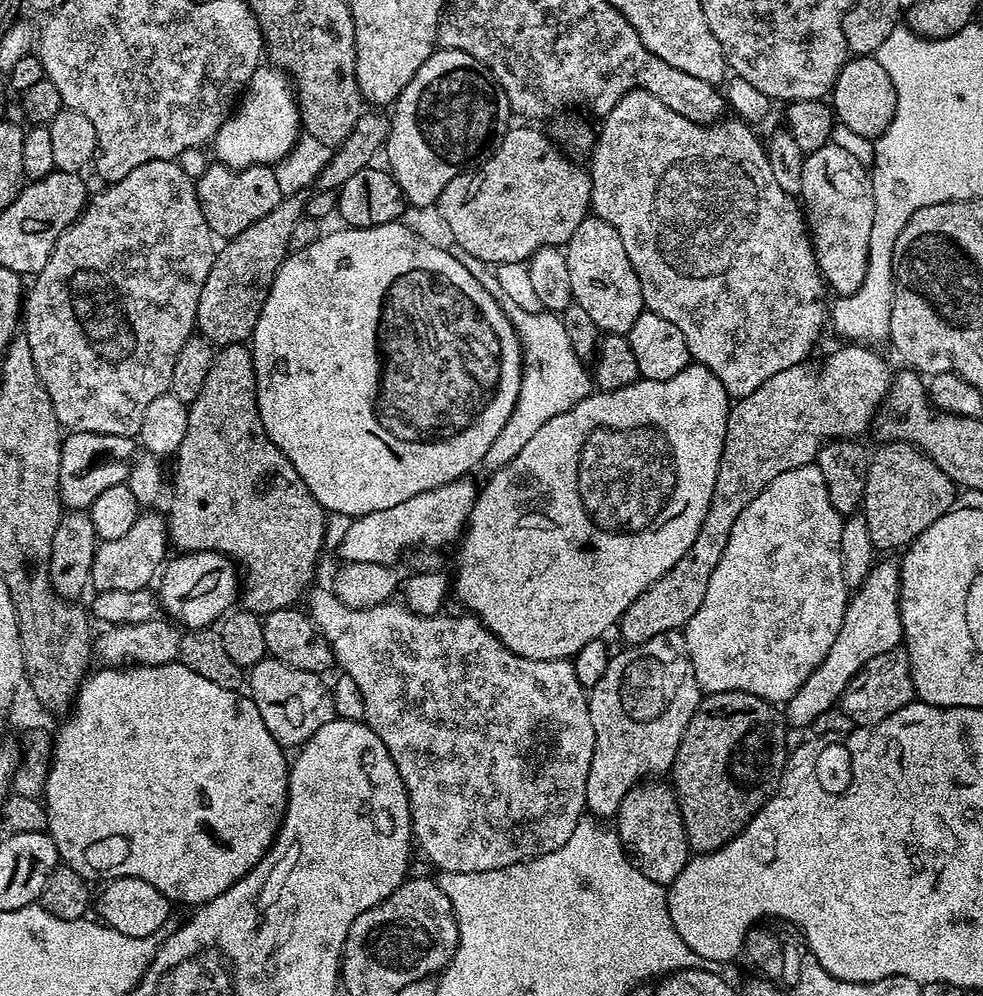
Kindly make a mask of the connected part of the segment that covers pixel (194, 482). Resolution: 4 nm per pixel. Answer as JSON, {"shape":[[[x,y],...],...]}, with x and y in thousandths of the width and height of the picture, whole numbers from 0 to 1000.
{"shape":[[[229,345],[217,356],[214,372],[210,374],[210,385],[205,387],[201,400],[191,407],[191,427],[189,428],[189,440],[185,440],[185,448],[181,448],[177,459],[179,471],[175,474],[175,503],[171,506],[169,521],[171,523],[171,540],[174,549],[180,555],[189,554],[225,554],[232,558],[241,567],[246,568],[246,610],[250,614],[258,614],[268,620],[279,612],[287,612],[302,605],[301,601],[308,599],[318,589],[317,581],[321,578],[321,565],[326,562],[326,554],[331,553],[330,549],[330,527],[332,515],[330,510],[315,496],[311,484],[307,484],[303,472],[279,448],[279,444],[271,436],[267,428],[267,420],[262,416],[262,404],[260,403],[260,372],[256,362],[256,350],[248,345]]]}

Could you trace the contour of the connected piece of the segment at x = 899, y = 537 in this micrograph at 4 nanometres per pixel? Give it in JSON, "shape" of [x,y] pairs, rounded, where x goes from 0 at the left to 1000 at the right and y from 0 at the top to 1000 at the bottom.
{"shape":[[[909,442],[896,445],[894,449],[883,463],[877,516],[881,520],[881,532],[885,532],[888,551],[920,552],[934,536],[938,536],[938,532],[942,532],[942,528],[968,513],[975,502],[975,490],[942,455],[929,446]]]}

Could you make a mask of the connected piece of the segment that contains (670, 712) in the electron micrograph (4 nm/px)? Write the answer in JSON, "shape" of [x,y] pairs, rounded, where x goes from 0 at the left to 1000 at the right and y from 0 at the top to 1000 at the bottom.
{"shape":[[[691,634],[679,635],[652,647],[644,647],[622,660],[616,677],[598,695],[600,729],[604,729],[604,761],[600,761],[600,777],[596,781],[596,811],[607,821],[626,820],[633,809],[633,801],[646,787],[660,781],[671,781],[683,776],[684,766],[690,757],[690,745],[706,721],[714,696],[706,681],[704,666],[696,652],[696,640]]]}

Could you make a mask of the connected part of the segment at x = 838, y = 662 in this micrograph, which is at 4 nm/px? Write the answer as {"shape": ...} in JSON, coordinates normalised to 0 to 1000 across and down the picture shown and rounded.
{"shape":[[[892,561],[881,584],[877,584],[874,590],[866,595],[857,633],[852,633],[852,641],[848,641],[844,657],[836,661],[828,677],[824,677],[824,681],[820,681],[820,685],[816,685],[816,689],[812,689],[810,696],[800,704],[801,726],[821,732],[828,725],[828,721],[832,721],[832,717],[840,717],[840,713],[851,710],[865,681],[873,677],[873,673],[877,673],[880,665],[885,661],[893,661],[893,657],[901,657],[917,650],[919,642],[916,619],[916,568],[910,561]]]}

